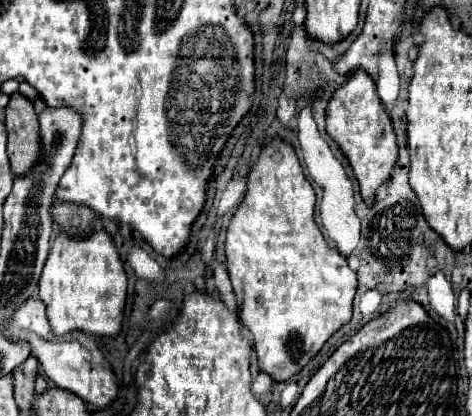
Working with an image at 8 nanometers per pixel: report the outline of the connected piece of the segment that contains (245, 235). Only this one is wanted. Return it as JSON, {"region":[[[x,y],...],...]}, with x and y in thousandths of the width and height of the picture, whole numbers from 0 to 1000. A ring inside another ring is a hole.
{"region":[[[595,337],[566,346],[549,385],[532,399],[523,433],[523,466],[498,510],[477,577],[481,649],[498,692],[506,764],[536,803],[549,889],[570,899],[578,918],[604,918],[638,894],[655,865],[684,837],[684,827],[744,769],[744,726],[756,692],[756,659],[739,644],[710,596],[689,587],[680,553],[663,524],[667,462],[642,423],[625,361]]]}

